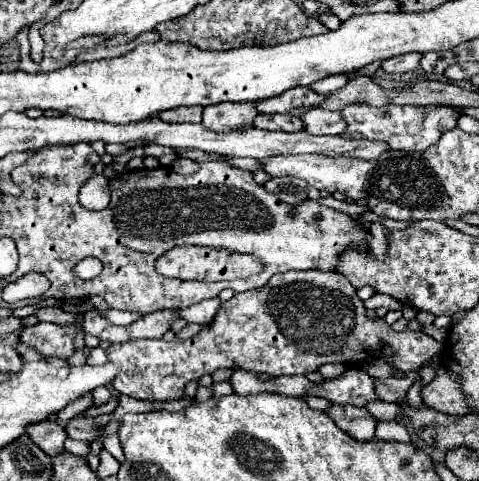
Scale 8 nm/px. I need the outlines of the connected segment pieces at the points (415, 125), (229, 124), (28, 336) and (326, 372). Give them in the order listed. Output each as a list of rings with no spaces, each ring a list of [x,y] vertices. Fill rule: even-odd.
[[[354,102],[340,110],[344,122],[348,124],[342,132],[344,138],[366,138],[366,140],[380,140],[386,142],[394,150],[426,150],[428,146],[436,144],[440,136],[452,128],[456,128],[456,122],[460,118],[460,112],[450,106],[398,106],[398,104],[386,104],[386,106],[372,106],[366,102]]]
[[[224,102],[220,106],[204,108],[202,124],[214,132],[230,132],[250,128],[256,114],[256,102]]]
[[[38,322],[22,330],[22,342],[36,348],[42,356],[58,356],[70,358],[74,350],[76,332],[82,332],[82,324],[52,324],[52,322]]]
[[[324,364],[318,370],[320,370],[320,374],[324,378],[338,378],[338,374],[344,374],[346,372],[346,366],[344,364]]]

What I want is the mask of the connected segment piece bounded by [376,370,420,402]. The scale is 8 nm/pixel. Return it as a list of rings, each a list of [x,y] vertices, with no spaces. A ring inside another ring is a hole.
[[[419,370],[412,374],[404,374],[402,378],[386,378],[376,382],[376,394],[384,402],[402,402],[406,398],[408,388],[419,378]]]

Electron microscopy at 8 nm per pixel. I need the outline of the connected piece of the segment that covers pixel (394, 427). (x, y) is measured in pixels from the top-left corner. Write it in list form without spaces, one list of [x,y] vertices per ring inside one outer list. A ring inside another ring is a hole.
[[[392,420],[392,422],[378,422],[376,438],[378,440],[392,440],[392,442],[408,442],[410,434],[404,426],[400,426],[396,420]]]

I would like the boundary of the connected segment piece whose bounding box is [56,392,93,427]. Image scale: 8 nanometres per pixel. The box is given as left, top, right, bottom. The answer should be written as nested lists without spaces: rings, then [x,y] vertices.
[[[90,392],[78,398],[78,400],[72,402],[72,404],[66,406],[64,410],[61,410],[56,416],[56,421],[60,424],[61,427],[64,427],[64,422],[66,422],[66,420],[79,416],[86,409],[88,409],[92,405],[92,403],[93,396],[92,392]]]

